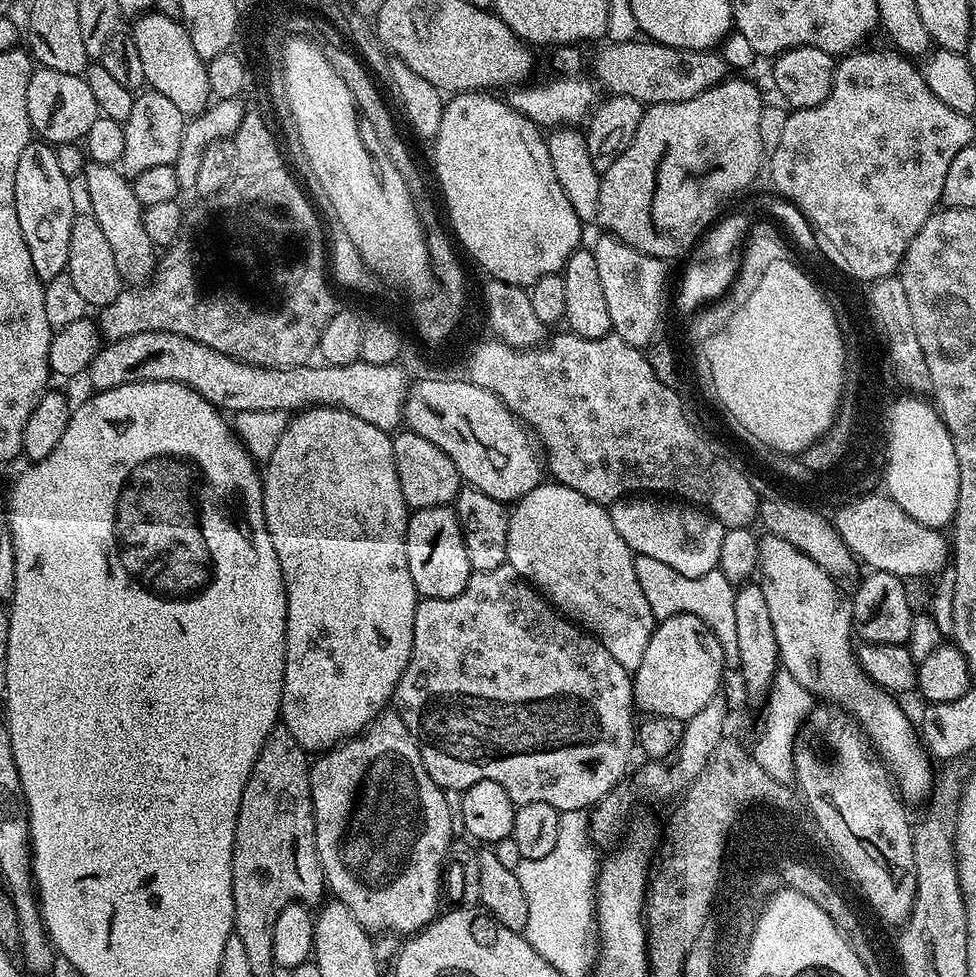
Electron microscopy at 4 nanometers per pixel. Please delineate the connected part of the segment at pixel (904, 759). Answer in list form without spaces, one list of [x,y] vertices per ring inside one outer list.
[[[771,534],[759,541],[758,583],[762,594],[766,594],[766,606],[770,610],[770,622],[774,622],[774,638],[778,642],[780,663],[813,697],[821,696],[821,701],[839,706],[855,723],[871,751],[888,769],[899,795],[905,801],[920,800],[929,795],[934,787],[932,776],[933,761],[920,742],[917,725],[900,709],[895,695],[879,688],[860,668],[856,660],[854,629],[852,627],[852,605],[839,592],[837,581],[822,570],[806,554],[799,552],[790,542]]]

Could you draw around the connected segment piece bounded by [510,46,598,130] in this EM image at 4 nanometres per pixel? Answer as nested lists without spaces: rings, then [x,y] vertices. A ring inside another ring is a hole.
[[[576,46],[561,47],[557,51],[560,53],[556,56],[556,68],[561,72],[561,76],[556,76],[553,80],[546,81],[545,84],[529,83],[527,86],[517,87],[511,93],[513,96],[510,96],[512,107],[517,108],[524,116],[530,117],[544,130],[553,130],[561,126],[583,125],[589,119],[597,103],[598,84],[586,71],[586,60],[584,64],[580,51],[581,49]],[[584,68],[586,73],[584,73]]]

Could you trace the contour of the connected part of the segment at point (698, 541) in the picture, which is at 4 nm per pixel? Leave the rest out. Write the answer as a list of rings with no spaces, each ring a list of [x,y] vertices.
[[[652,494],[627,495],[609,505],[609,516],[619,537],[635,555],[655,558],[683,577],[704,577],[718,568],[725,527],[705,516],[699,507]]]

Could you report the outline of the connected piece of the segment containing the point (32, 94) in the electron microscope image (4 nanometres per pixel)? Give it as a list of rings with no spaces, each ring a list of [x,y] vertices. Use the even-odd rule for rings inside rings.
[[[37,67],[33,71],[30,86],[26,86],[26,114],[30,114],[33,133],[43,143],[53,146],[83,141],[90,126],[94,126],[96,119],[101,116],[98,102],[94,102],[94,94],[90,91],[87,79],[83,75],[62,74],[62,70],[50,70],[42,67]]]

